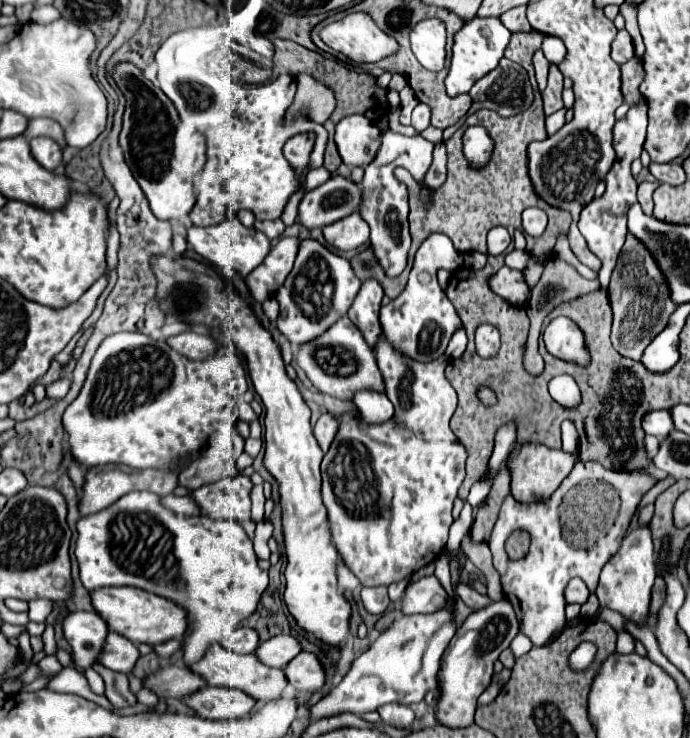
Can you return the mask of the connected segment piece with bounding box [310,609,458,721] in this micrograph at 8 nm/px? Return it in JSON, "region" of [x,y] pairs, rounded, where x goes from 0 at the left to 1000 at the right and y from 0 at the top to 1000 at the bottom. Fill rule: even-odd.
{"region":[[[649,825],[623,833],[577,836],[522,890],[513,893],[499,920],[449,958],[449,977],[501,963],[533,966],[559,953],[597,955],[614,950],[620,936],[635,934],[638,890],[652,866],[661,860],[661,852],[658,831]]]}

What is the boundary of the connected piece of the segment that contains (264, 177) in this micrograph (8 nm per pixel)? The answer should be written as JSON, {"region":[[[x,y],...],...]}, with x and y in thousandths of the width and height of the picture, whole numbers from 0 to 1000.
{"region":[[[284,37],[258,42],[226,69],[232,121],[249,134],[261,159],[281,164],[301,196],[301,218],[290,240],[275,297],[281,305],[301,308],[322,302],[336,286],[345,289],[351,283],[365,286],[374,299],[403,297],[417,267],[429,256],[426,234],[409,213],[409,196],[429,180],[455,178],[458,199],[449,215],[452,226],[467,226],[475,178],[443,153],[414,164],[414,150],[429,131],[429,107],[423,102],[403,102],[391,112],[359,115],[325,99],[325,91],[313,83],[310,64],[322,42],[304,39],[307,37]]]}

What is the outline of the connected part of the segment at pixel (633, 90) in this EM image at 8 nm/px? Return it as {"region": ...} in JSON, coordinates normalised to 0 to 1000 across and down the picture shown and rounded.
{"region":[[[925,77],[913,80],[910,85],[901,88],[901,126],[904,126],[904,137],[910,142],[919,142],[919,137],[928,134],[928,112],[933,107],[933,93],[930,93],[930,83]]]}

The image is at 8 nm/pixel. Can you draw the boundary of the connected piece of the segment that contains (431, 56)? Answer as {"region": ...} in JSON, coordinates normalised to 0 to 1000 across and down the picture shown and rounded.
{"region":[[[617,26],[594,42],[597,69],[617,93],[635,98],[646,84],[646,39],[638,26]]]}

